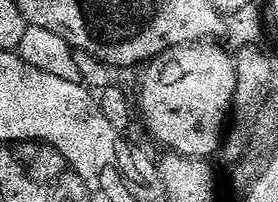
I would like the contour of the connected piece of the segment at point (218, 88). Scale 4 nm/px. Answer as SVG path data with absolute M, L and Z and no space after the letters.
M197 42L195 44L179 44L178 46L174 46L170 50L166 50L163 52L162 55L156 57L155 60L149 60L147 61L146 67L143 69L144 72L144 89L140 92L140 102L142 104L142 108L144 110L144 124L146 127L148 127L148 132L150 135L153 136L154 139L157 140L160 144L165 144L165 149L171 150L173 152L179 152L181 156L198 156L201 158L208 158L211 157L211 152L214 151L214 153L221 147L221 143L225 137L226 133L226 125L224 126L224 119L229 119L230 116L230 109L233 107L233 96L235 94L235 78L236 78L236 61L234 59L233 53L229 51L227 52L224 48L219 48L218 45L216 45L216 42Z

